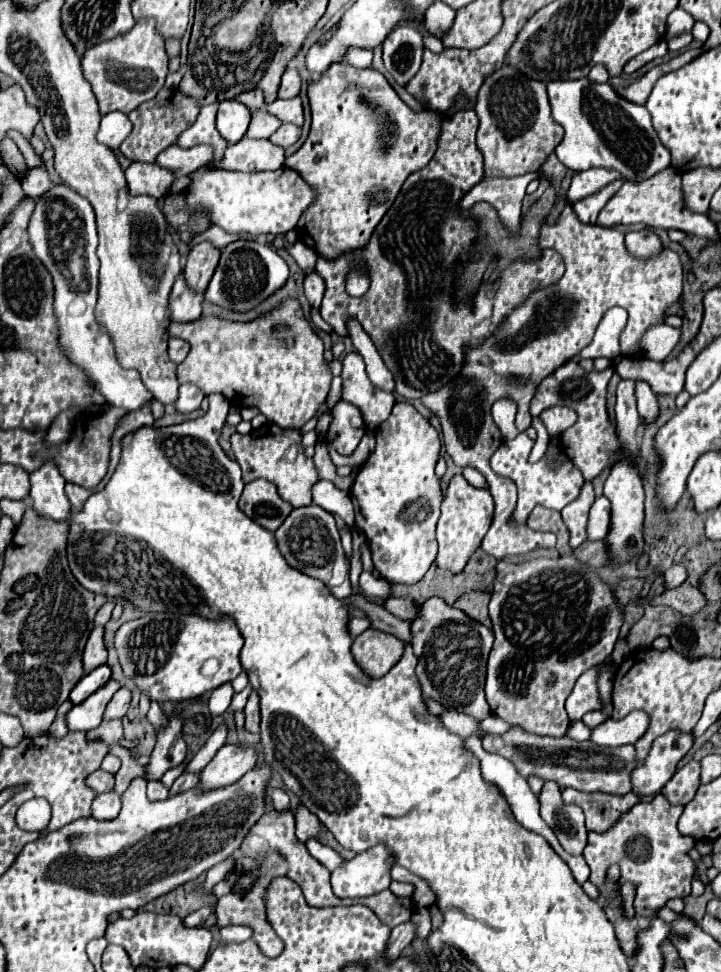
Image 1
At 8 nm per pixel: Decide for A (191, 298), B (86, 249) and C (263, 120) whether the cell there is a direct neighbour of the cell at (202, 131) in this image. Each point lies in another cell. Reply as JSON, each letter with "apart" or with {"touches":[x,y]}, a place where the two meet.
{"A":"apart","B":"apart","C":"apart"}

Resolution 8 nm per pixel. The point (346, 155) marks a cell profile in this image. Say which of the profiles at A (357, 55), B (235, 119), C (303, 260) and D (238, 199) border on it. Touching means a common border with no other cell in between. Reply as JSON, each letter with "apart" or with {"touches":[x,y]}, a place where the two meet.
{"A":{"touches":[357,67]},"B":"apart","C":{"touches":[308,246]},"D":{"touches":[310,185]}}

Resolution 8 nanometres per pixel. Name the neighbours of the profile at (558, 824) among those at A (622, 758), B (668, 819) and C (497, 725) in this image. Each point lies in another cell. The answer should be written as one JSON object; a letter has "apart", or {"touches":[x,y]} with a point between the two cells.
{"A":{"touches":[556,782]},"B":{"touches":[586,843]},"C":"apart"}

